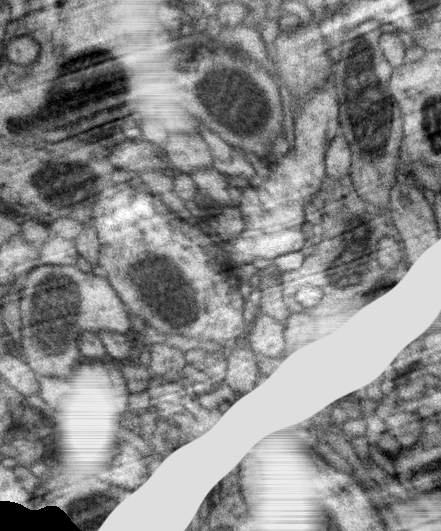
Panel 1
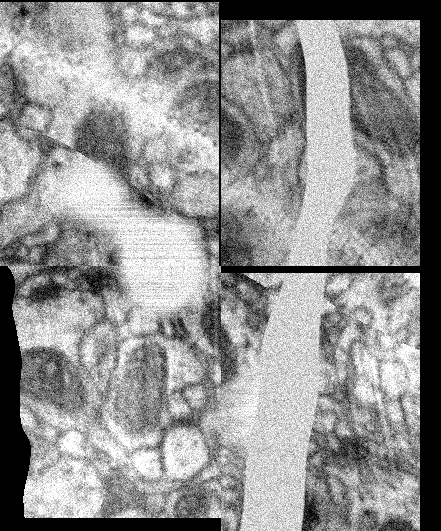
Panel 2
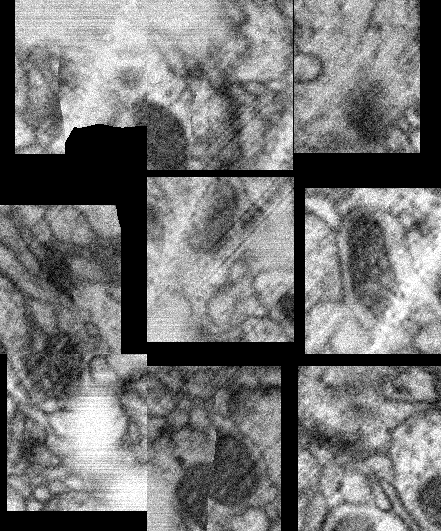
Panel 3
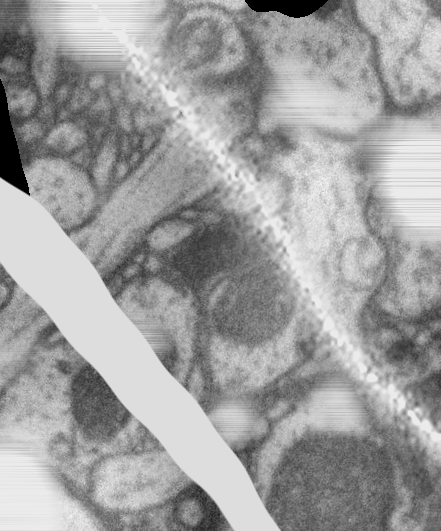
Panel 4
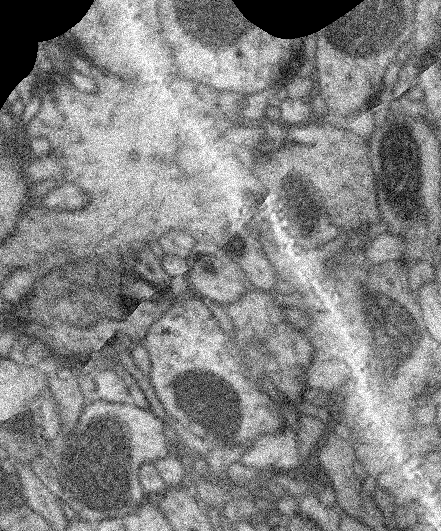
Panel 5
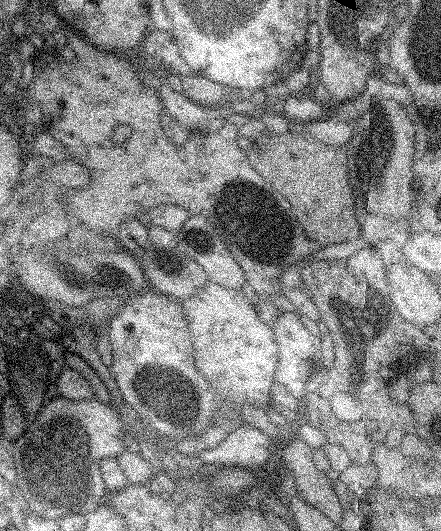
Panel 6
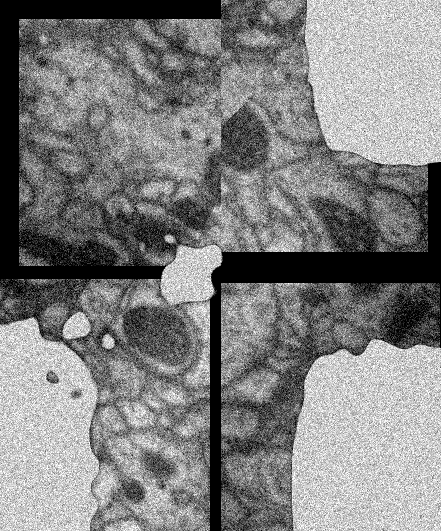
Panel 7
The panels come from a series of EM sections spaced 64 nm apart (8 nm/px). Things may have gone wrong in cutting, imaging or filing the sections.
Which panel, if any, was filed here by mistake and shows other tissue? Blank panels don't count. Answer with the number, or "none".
4

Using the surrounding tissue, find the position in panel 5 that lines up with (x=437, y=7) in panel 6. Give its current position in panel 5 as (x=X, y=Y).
(x=438, y=44)

